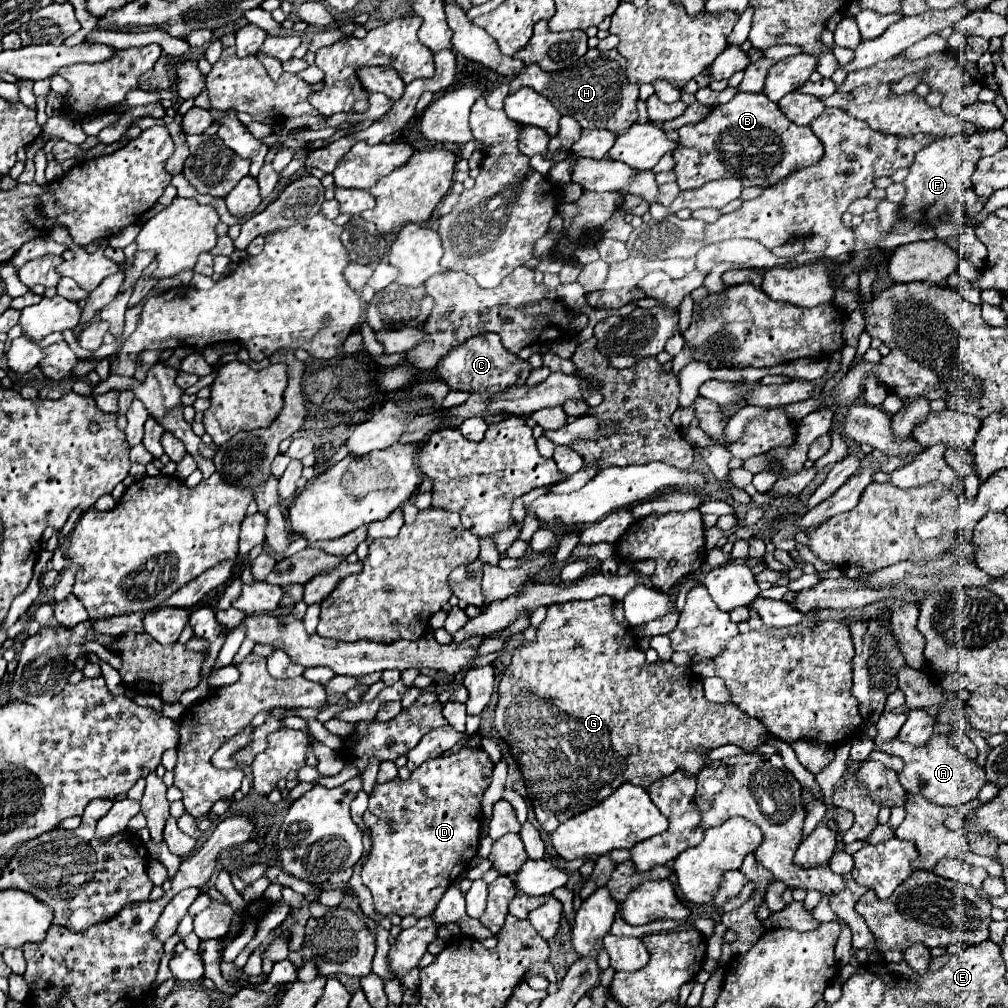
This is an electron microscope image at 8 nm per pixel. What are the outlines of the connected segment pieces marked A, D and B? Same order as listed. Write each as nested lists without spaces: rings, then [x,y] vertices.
[[[933,735],[927,747],[915,747],[915,745],[909,745],[909,743],[903,743],[903,741],[899,743],[897,739],[893,739],[893,741],[889,741],[881,747],[875,745],[875,749],[901,757],[905,767],[899,773],[899,783],[903,785],[903,789],[907,793],[923,795],[933,805],[951,805],[951,807],[965,805],[965,803],[977,799],[979,789],[985,785],[983,769],[979,769],[975,761],[969,761],[967,757],[963,757],[963,753],[959,753],[941,735]]]
[[[463,747],[459,753],[453,753],[453,755],[445,755],[445,761],[425,761],[425,765],[421,765],[419,769],[415,769],[411,773],[411,777],[407,781],[401,781],[401,779],[393,779],[389,783],[383,783],[383,785],[375,785],[373,793],[369,795],[369,811],[373,815],[379,817],[377,825],[371,827],[371,839],[373,839],[373,851],[367,859],[367,863],[363,865],[361,869],[361,881],[363,885],[371,891],[373,895],[373,905],[375,905],[375,911],[381,913],[381,915],[399,915],[399,917],[405,917],[405,915],[415,915],[415,917],[429,917],[433,913],[433,909],[437,907],[437,903],[441,901],[443,893],[457,881],[463,877],[463,873],[469,869],[469,863],[471,859],[477,855],[477,847],[479,847],[479,833],[481,833],[481,823],[483,823],[483,813],[481,813],[481,799],[483,799],[483,793],[487,791],[489,783],[491,783],[491,773],[493,773],[493,761],[489,759],[489,755],[479,749],[479,747]]]
[[[737,93],[729,103],[715,105],[699,123],[683,125],[673,157],[673,171],[681,189],[695,189],[725,177],[737,177],[743,187],[767,189],[787,175],[817,163],[823,157],[823,143],[809,127],[793,125],[765,93]]]

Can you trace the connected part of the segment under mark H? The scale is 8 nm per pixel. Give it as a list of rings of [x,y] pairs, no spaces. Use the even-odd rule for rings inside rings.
[[[589,49],[585,57],[579,61],[577,67],[569,67],[563,71],[547,73],[537,65],[525,67],[513,81],[511,81],[511,91],[519,91],[521,87],[531,87],[537,93],[555,99],[555,109],[561,115],[573,115],[581,121],[581,129],[609,129],[613,133],[619,133],[625,127],[631,127],[637,121],[637,109],[635,101],[639,97],[639,85],[629,83],[625,75],[627,59],[617,51],[599,51],[599,49]]]

